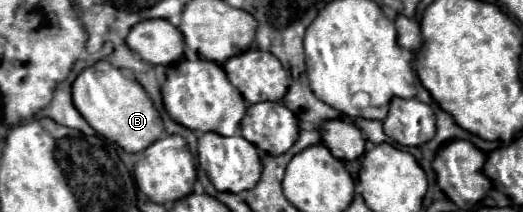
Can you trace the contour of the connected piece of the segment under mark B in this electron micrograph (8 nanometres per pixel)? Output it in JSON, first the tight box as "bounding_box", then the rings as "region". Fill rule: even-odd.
{"bounding_box":[72,61,165,153],"region":[[[97,61],[93,67],[81,71],[73,83],[72,101],[75,109],[99,135],[117,143],[127,153],[139,153],[147,149],[165,131],[159,111],[153,107],[143,87],[139,87],[135,79],[123,75],[123,71],[113,67],[109,61]]]}

